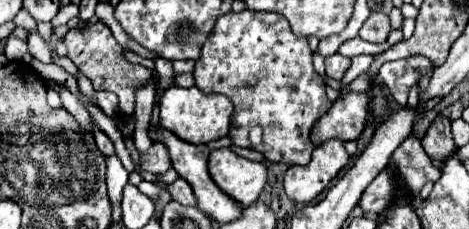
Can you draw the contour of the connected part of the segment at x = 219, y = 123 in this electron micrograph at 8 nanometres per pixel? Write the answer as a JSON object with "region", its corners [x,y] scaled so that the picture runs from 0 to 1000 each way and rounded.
{"region":[[[367,376],[345,410],[345,489],[341,489],[341,541],[375,585],[380,603],[409,620],[409,629],[443,629],[452,611],[486,594],[490,568],[490,507],[495,507],[495,445],[482,419],[461,410],[431,410],[418,376],[409,384],[380,384]]]}

